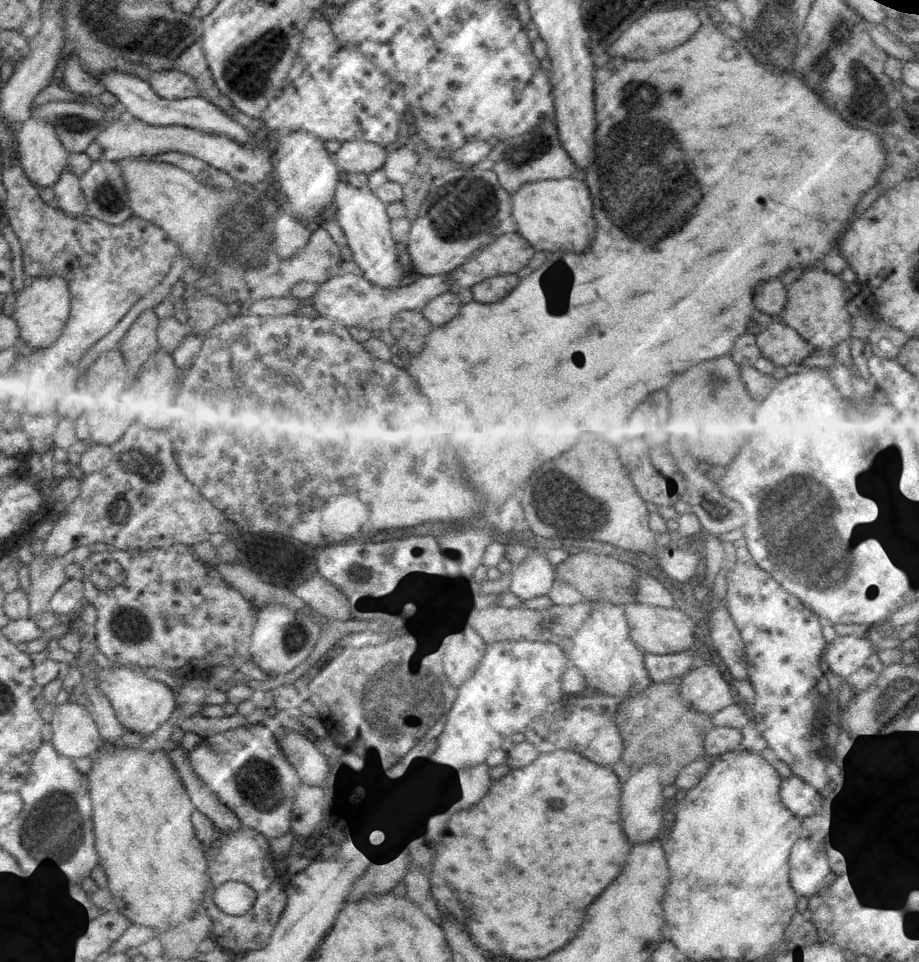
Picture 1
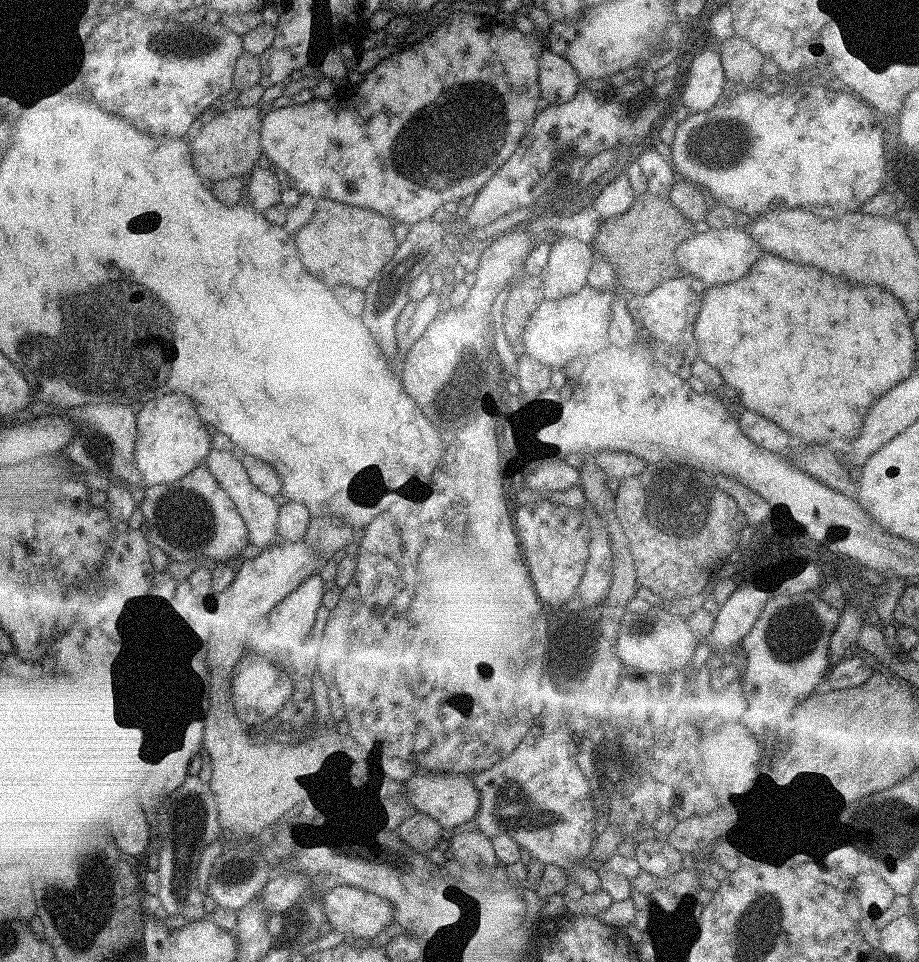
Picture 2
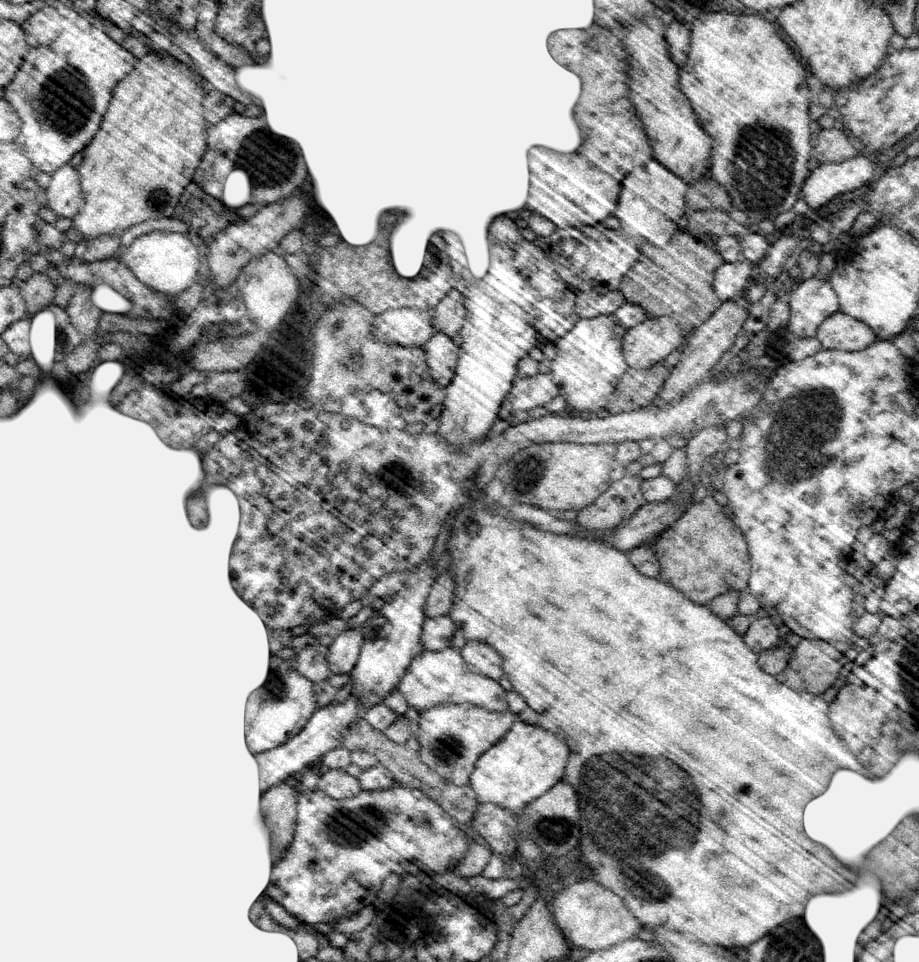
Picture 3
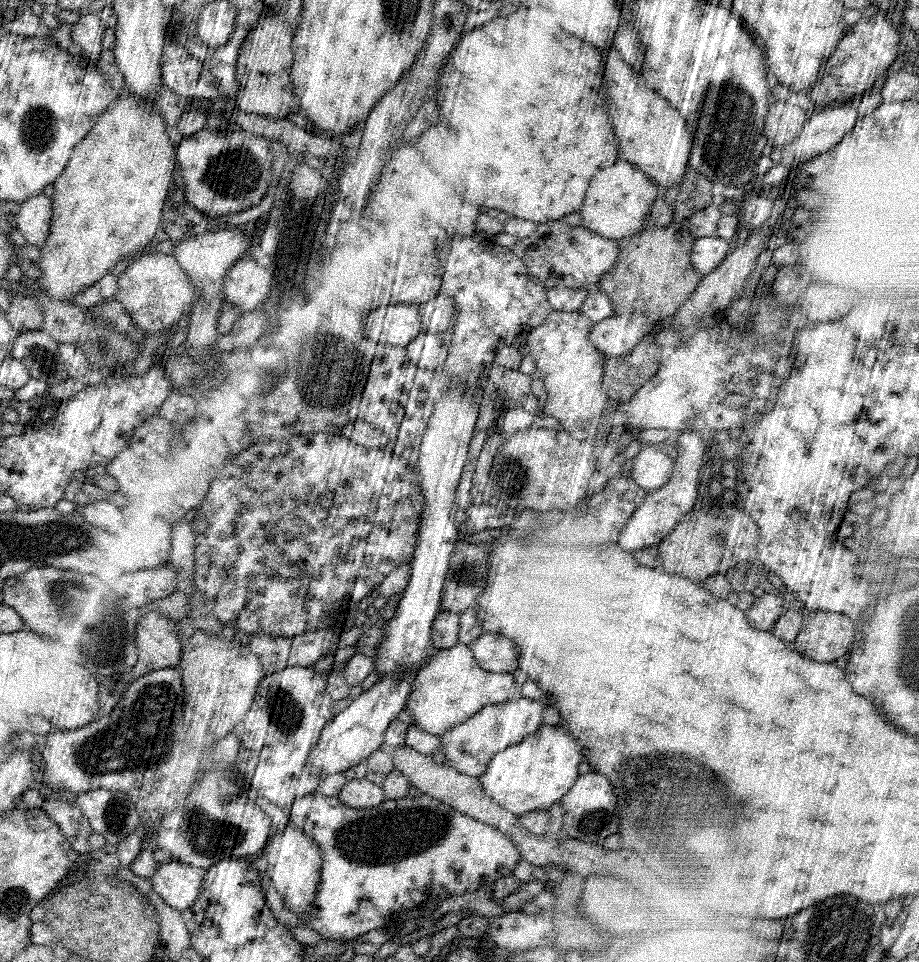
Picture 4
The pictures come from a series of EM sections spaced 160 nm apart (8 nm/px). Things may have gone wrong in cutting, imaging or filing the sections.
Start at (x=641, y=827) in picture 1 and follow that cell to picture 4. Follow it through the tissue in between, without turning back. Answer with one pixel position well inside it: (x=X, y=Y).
(x=619, y=198)

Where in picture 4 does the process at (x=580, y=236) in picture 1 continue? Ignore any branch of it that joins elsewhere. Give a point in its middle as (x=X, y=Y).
(x=534, y=773)

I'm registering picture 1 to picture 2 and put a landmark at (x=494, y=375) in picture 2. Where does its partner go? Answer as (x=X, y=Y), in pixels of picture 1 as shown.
(x=563, y=541)

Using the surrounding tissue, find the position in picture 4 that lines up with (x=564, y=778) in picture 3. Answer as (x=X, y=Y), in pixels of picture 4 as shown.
(x=586, y=773)

